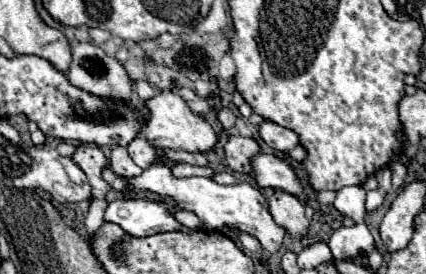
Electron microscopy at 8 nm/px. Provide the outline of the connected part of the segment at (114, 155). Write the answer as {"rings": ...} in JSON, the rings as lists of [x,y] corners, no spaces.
{"rings":[[[115,146],[113,152],[111,152],[111,170],[119,176],[125,176],[125,178],[135,178],[139,176],[143,170],[131,160],[131,156],[127,154],[127,148],[121,148],[121,146]]]}

